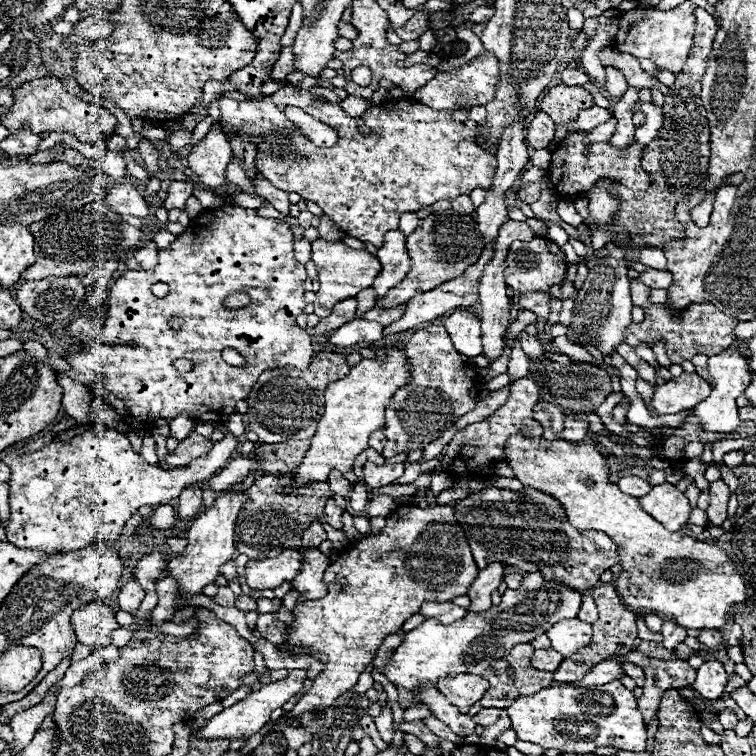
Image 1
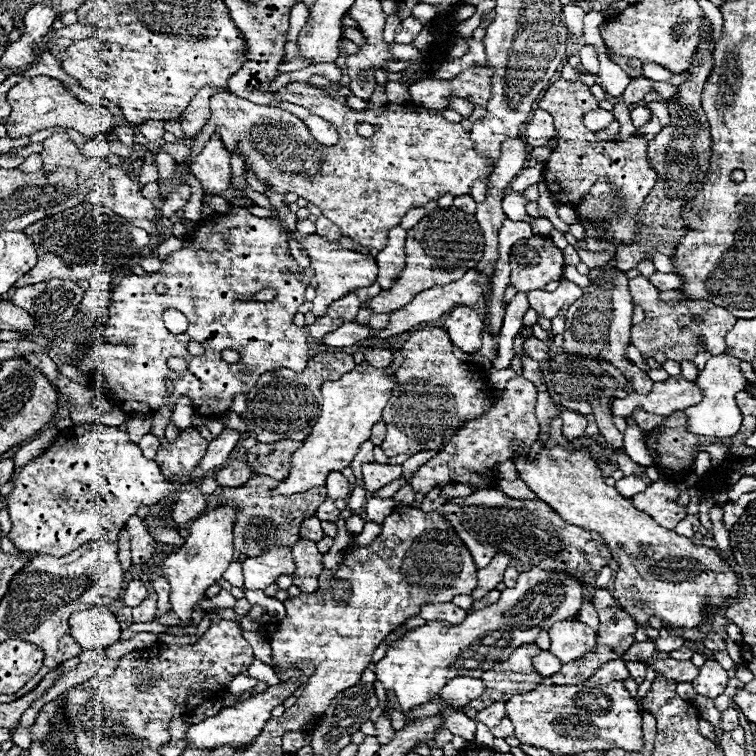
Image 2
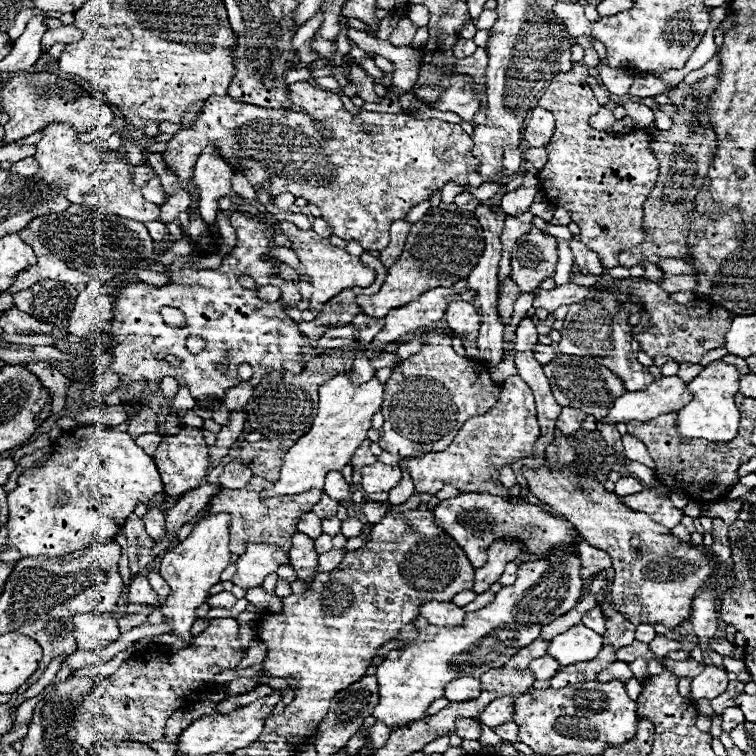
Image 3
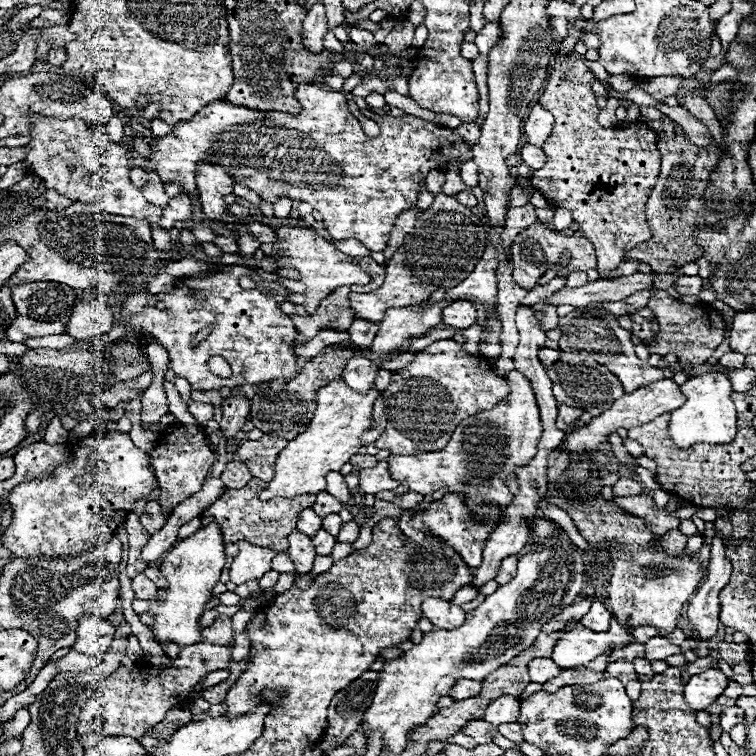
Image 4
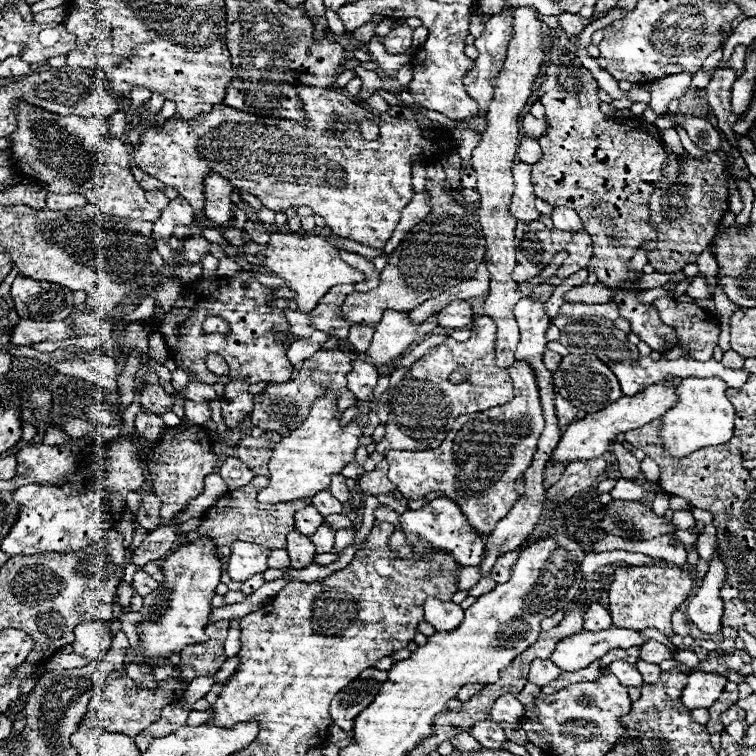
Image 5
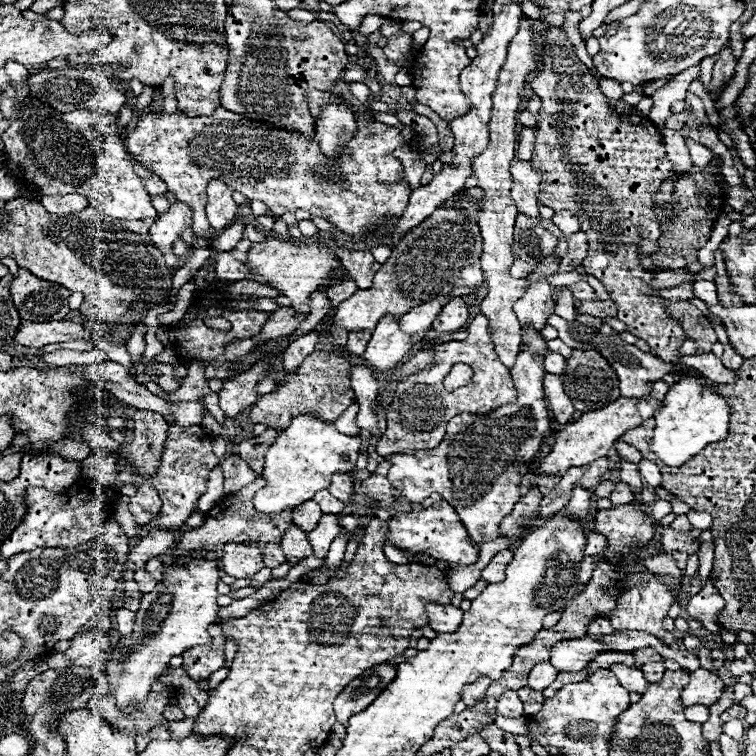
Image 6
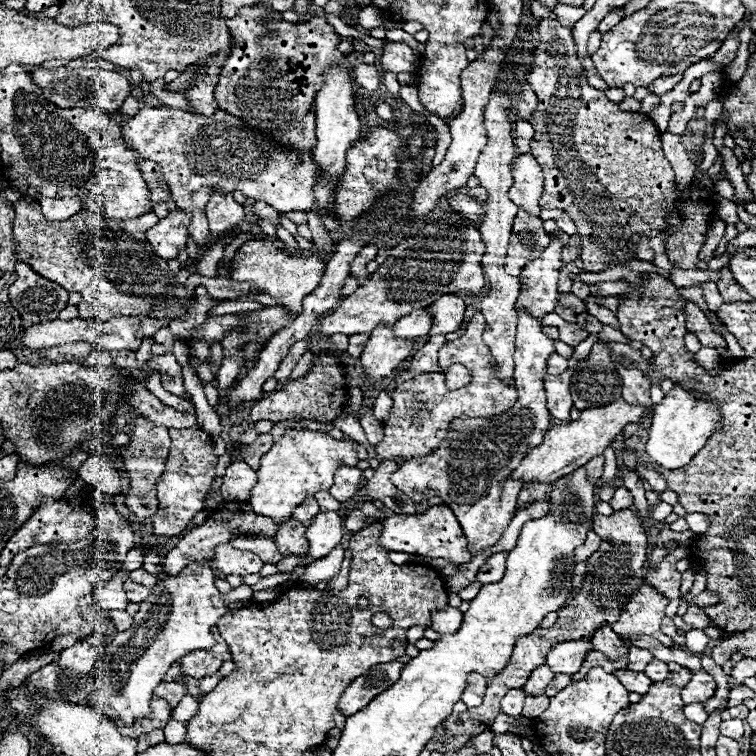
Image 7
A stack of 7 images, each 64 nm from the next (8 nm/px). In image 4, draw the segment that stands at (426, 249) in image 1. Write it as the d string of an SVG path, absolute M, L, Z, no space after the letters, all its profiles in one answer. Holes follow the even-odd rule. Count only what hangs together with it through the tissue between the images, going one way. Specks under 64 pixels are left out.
M440 198L436 200L438 214L434 218L450 220L450 230L432 230L426 226L426 212L416 220L412 232L406 236L400 250L392 256L390 264L384 268L370 256L354 258L354 264L358 264L362 270L366 270L372 276L372 282L366 286L352 285L350 304L356 314L356 318L380 322L386 308L406 308L414 304L422 304L434 288L454 288L454 284L460 284L478 264L478 260L484 254L486 248L486 232L480 224L480 218L466 206L458 204L454 198Z

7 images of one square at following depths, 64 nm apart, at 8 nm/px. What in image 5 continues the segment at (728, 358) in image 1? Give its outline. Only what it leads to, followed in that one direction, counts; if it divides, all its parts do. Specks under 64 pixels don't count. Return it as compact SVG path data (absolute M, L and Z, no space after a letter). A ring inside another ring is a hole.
M716 376L714 378L684 378L676 386L676 394L680 396L680 402L664 414L664 424L660 432L666 452L682 458L706 446L726 444L732 438L736 410L726 398L726 388L728 386L724 384L724 380Z

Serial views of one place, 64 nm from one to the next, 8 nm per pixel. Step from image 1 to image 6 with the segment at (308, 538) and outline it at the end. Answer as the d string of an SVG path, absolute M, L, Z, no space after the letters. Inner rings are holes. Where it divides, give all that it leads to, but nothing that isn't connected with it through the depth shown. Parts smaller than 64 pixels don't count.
M308 500L306 504L300 504L298 508L294 508L294 524L298 528L302 528L304 532L312 532L314 524L318 524L322 512L318 508L318 504L314 500Z

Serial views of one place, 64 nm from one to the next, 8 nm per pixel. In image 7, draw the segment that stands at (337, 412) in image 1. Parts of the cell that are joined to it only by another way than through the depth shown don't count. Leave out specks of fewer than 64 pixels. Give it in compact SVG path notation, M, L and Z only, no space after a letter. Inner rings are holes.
M288 428L284 432L284 436L278 442L274 442L272 448L262 456L262 466L258 470L258 484L252 490L252 498L250 498L254 512L260 516L274 518L274 520L288 520L292 510L298 504L302 504L302 500L306 500L306 496L314 496L316 492L330 488L330 484L334 480L332 476L338 468L358 464L356 446L358 446L358 442L354 442L354 440L336 440L326 432L308 432L308 430Z

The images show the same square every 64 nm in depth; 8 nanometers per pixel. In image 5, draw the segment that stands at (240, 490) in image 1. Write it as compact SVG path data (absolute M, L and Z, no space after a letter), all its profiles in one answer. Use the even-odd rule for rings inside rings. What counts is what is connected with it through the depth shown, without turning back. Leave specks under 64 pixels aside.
M206 534L198 538L196 542L186 542L184 546L178 546L172 554L168 554L162 562L162 574L166 582L162 588L154 590L150 596L144 598L144 608L140 614L148 620L142 622L142 634L140 634L140 644L136 652L126 654L126 660L130 662L140 662L144 668L152 670L152 666L144 664L150 658L170 658L172 652L180 652L188 644L198 644L206 642L204 628L208 624L208 614L212 610L210 600L214 598L214 590L220 582L220 570L222 570L222 560L216 554L216 544L212 538Z

